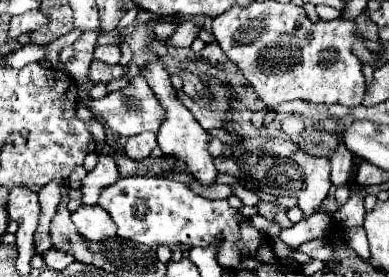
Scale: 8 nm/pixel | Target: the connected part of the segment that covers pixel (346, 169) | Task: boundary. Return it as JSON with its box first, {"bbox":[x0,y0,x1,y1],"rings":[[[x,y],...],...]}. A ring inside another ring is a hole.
{"bbox":[328,142,352,186],"rings":[[[340,142],[328,160],[332,166],[332,184],[336,184],[336,186],[346,184],[350,170],[352,170],[352,152]]]}

